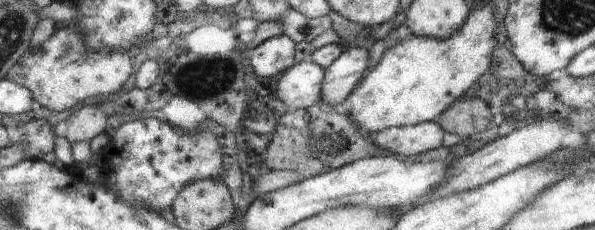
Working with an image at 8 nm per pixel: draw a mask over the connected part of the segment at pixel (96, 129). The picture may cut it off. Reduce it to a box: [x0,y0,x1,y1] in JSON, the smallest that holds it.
[66,106,108,142]

